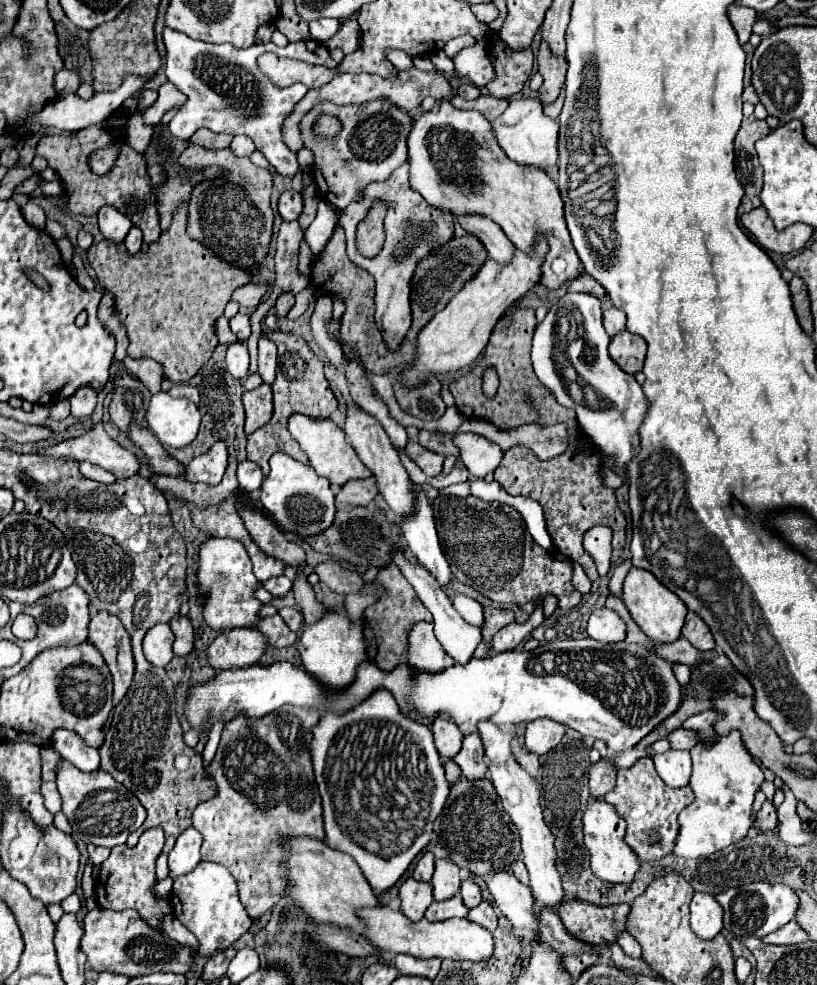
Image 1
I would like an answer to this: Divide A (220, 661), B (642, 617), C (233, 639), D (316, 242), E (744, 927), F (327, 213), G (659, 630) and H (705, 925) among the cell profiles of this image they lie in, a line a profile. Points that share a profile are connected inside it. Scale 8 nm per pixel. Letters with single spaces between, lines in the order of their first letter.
A C
B G
D F
E
H

